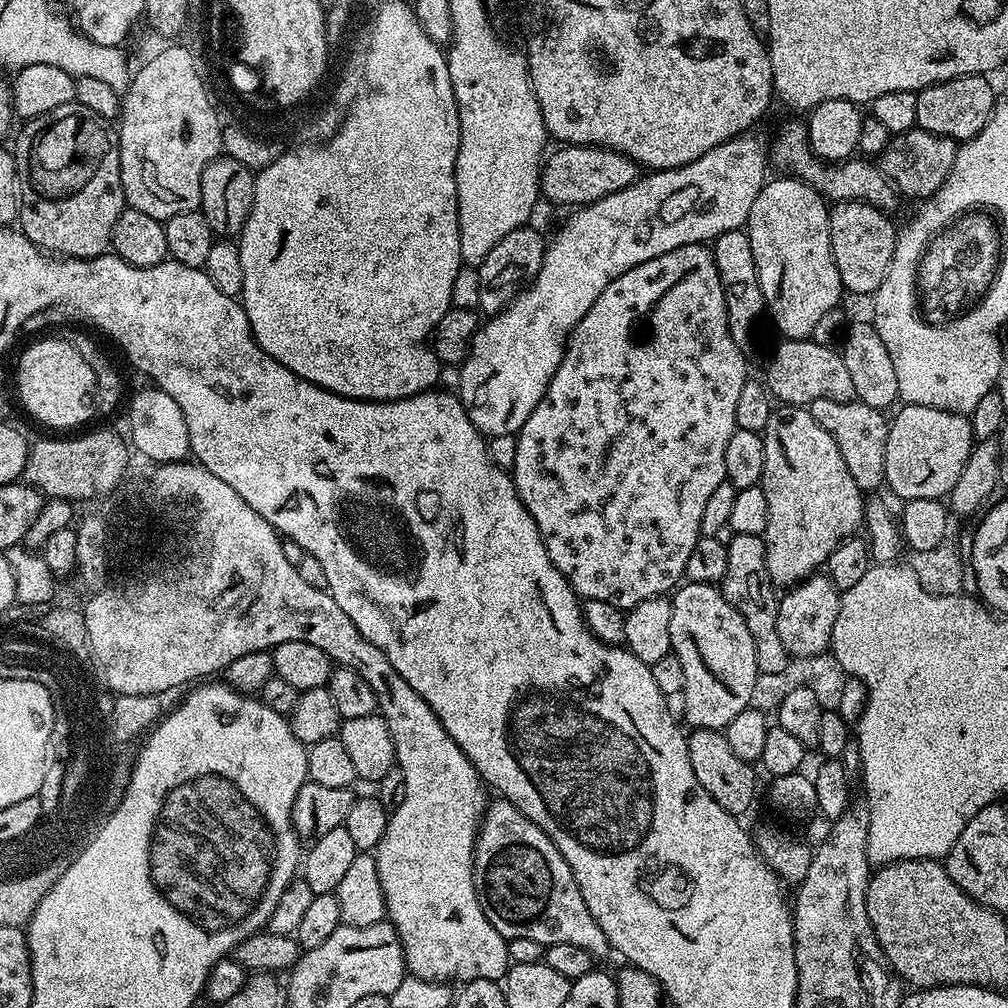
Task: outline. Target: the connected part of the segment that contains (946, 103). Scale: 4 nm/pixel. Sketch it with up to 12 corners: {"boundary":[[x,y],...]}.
{"boundary":[[987,75],[916,93],[916,127],[974,138],[998,103]]}

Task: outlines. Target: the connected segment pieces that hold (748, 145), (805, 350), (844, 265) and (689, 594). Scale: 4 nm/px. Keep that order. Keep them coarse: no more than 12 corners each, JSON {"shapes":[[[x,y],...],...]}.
{"shapes":[[[741,134],[576,213],[476,329],[458,395],[515,434],[626,270],[747,225]],[[779,341],[766,387],[784,406],[856,399],[839,351]],[[833,203],[830,246],[845,293],[871,297],[896,249],[893,217]],[[681,583],[670,642],[684,716],[723,730],[752,703],[756,643],[714,584]]]}

